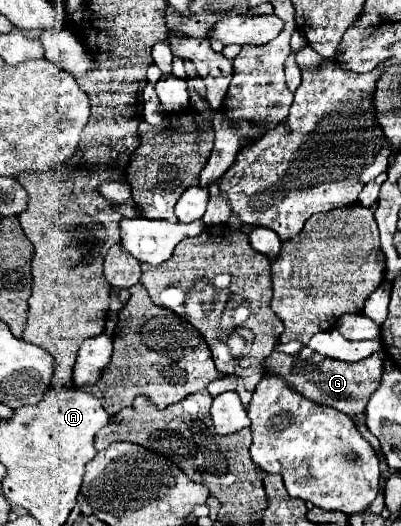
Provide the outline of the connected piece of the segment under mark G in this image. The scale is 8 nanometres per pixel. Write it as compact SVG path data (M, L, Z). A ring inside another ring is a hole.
M303 346L297 354L283 354L279 350L273 350L265 358L265 376L277 376L303 398L319 406L331 406L353 418L357 414L363 414L369 394L377 388L377 382L381 380L381 362L383 352L371 354L369 358L363 358L359 362L343 362L323 358L309 346Z

